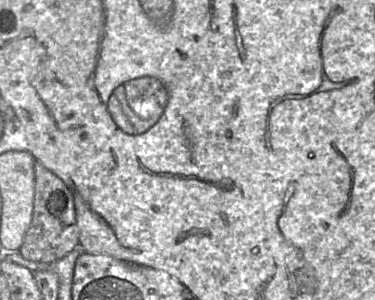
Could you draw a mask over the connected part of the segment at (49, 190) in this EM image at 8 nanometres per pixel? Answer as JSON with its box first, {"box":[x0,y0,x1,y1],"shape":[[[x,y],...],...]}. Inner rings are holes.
{"box":[19,161,79,268],"shape":[[[36,161],[34,209],[31,224],[19,248],[21,256],[47,268],[67,256],[79,245],[74,198],[65,183]]]}

